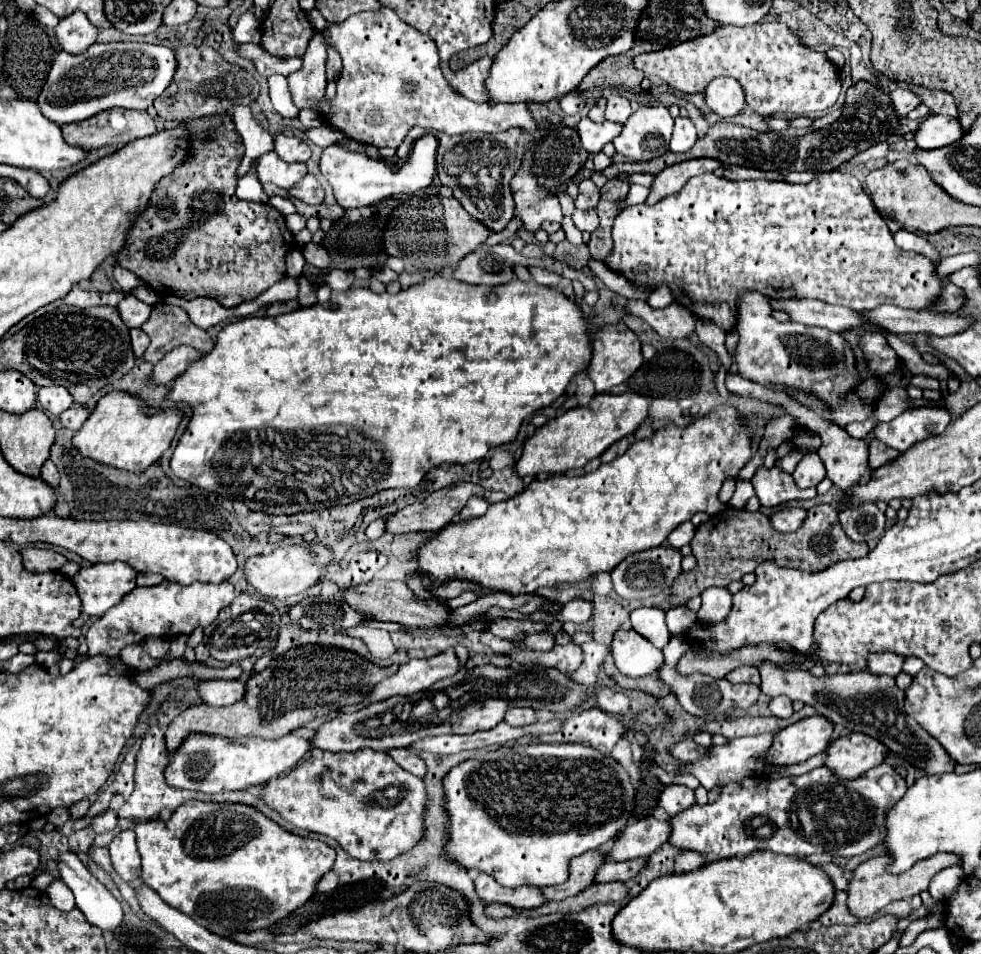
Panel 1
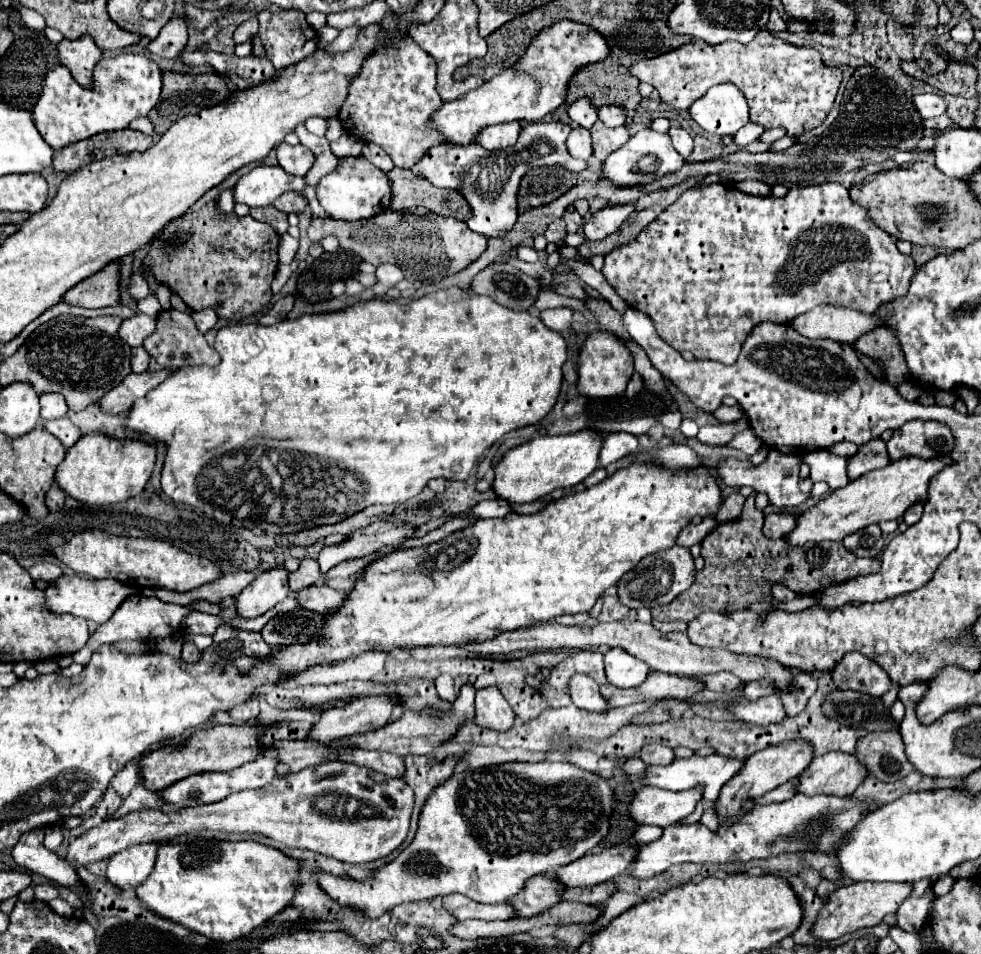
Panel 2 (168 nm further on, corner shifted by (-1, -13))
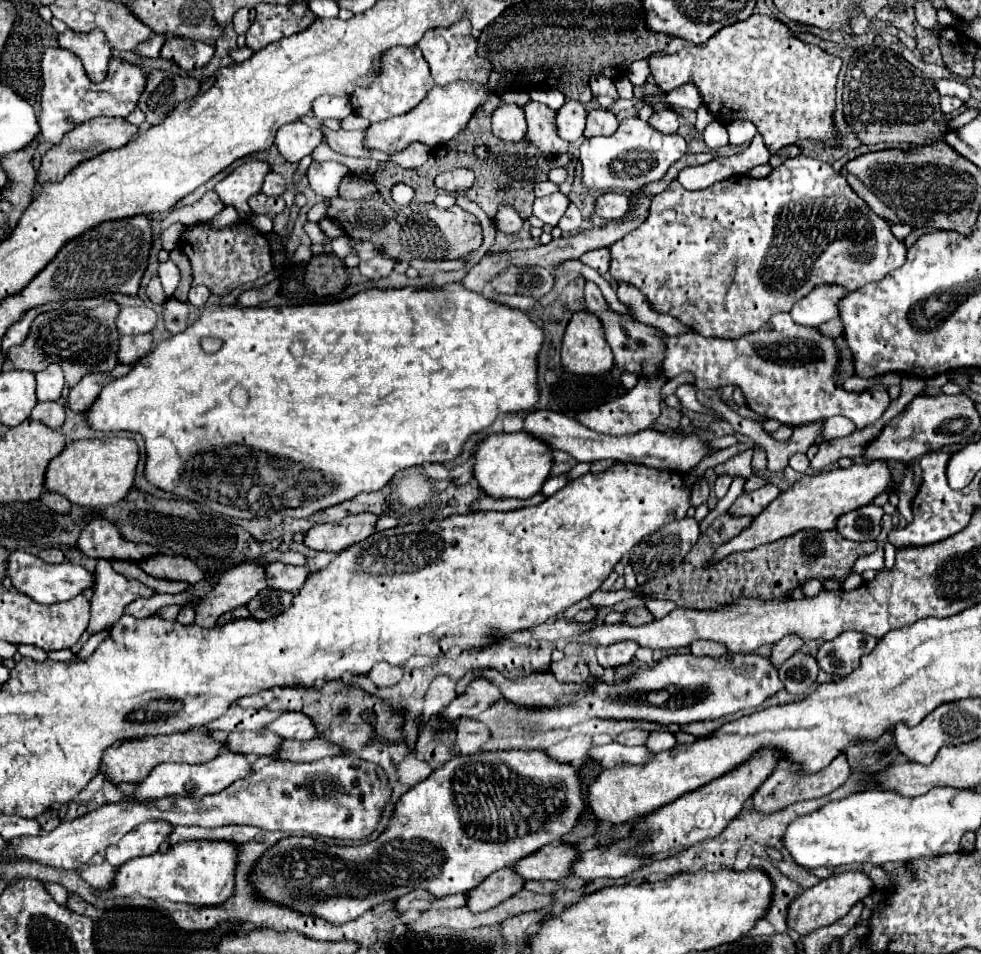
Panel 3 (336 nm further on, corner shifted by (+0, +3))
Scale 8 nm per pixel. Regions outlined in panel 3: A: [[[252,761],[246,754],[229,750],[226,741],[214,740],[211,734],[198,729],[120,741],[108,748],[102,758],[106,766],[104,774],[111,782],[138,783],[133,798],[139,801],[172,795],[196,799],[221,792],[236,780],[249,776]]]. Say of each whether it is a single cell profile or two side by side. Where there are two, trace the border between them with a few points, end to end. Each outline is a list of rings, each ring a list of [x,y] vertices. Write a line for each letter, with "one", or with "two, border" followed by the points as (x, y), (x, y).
A: two, border (228, 749), (221, 751), (212, 759), (202, 763), (159, 763), (138, 783)

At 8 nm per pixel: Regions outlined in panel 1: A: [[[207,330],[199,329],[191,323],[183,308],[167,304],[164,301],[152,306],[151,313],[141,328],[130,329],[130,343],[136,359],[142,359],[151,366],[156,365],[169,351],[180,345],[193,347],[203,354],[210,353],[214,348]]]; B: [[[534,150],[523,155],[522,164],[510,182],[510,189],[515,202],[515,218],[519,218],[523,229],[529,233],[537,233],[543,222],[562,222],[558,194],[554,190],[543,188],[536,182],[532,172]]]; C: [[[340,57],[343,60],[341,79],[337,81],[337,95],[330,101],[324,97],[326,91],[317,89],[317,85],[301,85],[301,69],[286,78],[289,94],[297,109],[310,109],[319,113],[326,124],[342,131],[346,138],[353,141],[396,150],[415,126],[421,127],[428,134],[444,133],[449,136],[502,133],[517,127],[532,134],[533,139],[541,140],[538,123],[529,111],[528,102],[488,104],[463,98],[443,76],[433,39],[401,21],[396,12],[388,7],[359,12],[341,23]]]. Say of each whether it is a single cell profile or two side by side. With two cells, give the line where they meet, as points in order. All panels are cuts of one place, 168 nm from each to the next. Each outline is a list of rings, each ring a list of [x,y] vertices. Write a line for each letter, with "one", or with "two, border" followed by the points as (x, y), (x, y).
A: two, border (139, 328), (149, 339), (149, 344), (141, 358)
B: one
C: one

